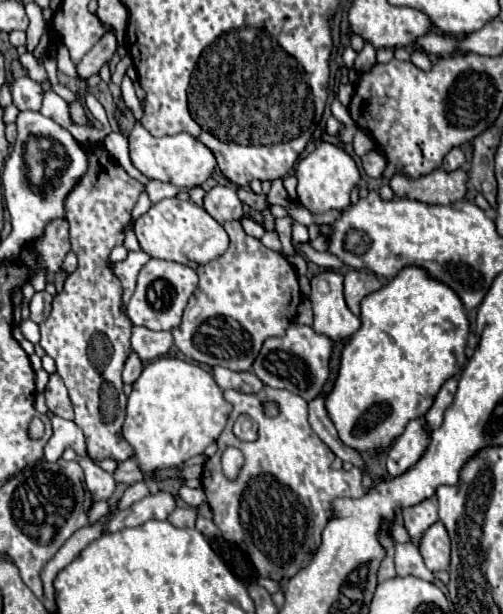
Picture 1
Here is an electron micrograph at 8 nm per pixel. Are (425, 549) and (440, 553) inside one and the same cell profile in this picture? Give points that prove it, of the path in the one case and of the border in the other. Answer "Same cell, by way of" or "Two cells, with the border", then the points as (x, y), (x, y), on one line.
Same cell, by way of (433, 551)

